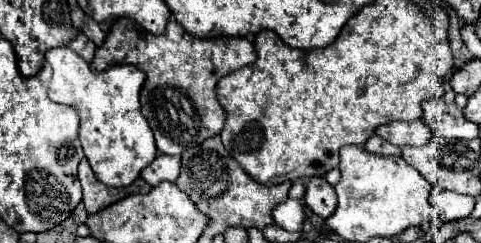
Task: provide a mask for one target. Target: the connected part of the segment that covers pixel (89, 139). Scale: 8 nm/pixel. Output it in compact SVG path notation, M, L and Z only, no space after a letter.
M69 46L51 48L45 58L53 66L49 98L73 106L79 114L79 140L95 176L107 186L129 186L157 156L153 132L139 110L139 92L145 74L135 66L113 66L105 72L93 72L91 66Z

